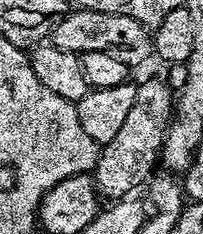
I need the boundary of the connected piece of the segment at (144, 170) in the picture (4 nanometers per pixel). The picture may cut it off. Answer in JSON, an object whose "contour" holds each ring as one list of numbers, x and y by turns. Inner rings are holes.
{"contour":[[144,81,136,85,134,107,130,107,118,135,103,145,96,158,94,180,101,198,127,198,131,189,140,184,141,188,153,176,155,165,160,161,160,151,164,148,164,138,168,135,168,126,172,124,173,112,174,89,172,91,166,82]]}

